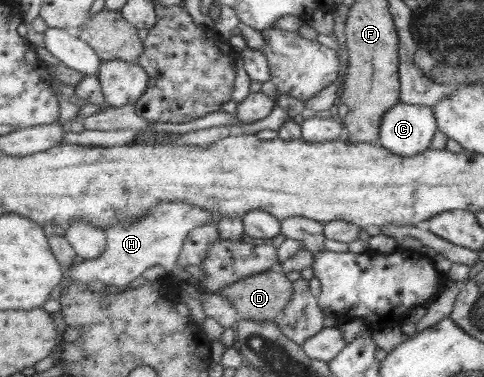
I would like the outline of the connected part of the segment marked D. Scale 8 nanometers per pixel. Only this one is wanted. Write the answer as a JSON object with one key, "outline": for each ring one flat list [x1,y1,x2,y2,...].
{"outline":[[271,269,267,272,261,272,255,277,246,277,244,280,221,289,218,294,224,294,233,301,241,319,274,322,274,317,291,303,294,292,295,284,288,280,285,273]]}

